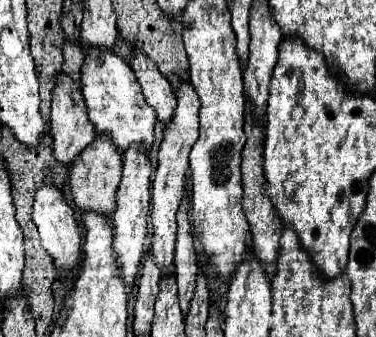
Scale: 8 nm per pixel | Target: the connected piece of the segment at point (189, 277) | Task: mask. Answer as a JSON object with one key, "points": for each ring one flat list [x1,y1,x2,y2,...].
{"points":[[183,198,183,204,177,212,179,230,177,230,177,246,175,246,175,278,177,278,177,288,179,288,181,312,189,312,189,304,195,292,195,282,197,282,197,272,199,272,187,208,189,208,189,202,187,198]]}

